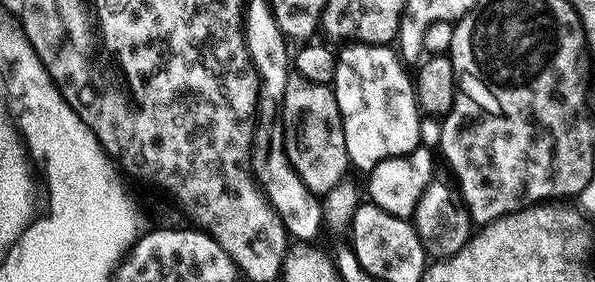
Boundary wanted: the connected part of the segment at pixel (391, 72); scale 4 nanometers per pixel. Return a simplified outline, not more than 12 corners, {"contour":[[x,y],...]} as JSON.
{"contour":[[345,46],[331,83],[350,163],[421,144],[414,81],[389,46]]}

